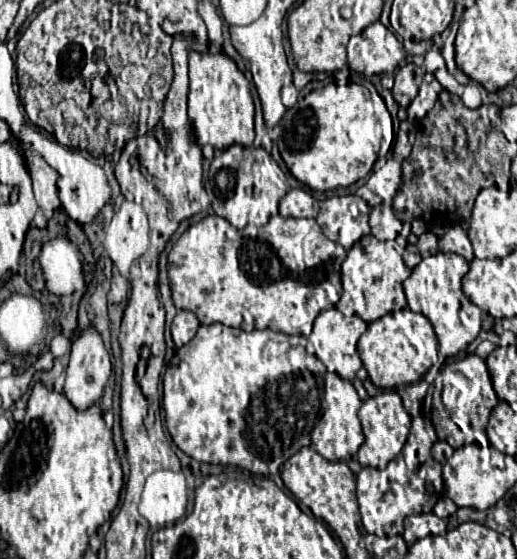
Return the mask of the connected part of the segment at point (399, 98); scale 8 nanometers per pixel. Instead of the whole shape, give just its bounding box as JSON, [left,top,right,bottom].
[392,62,426,108]

